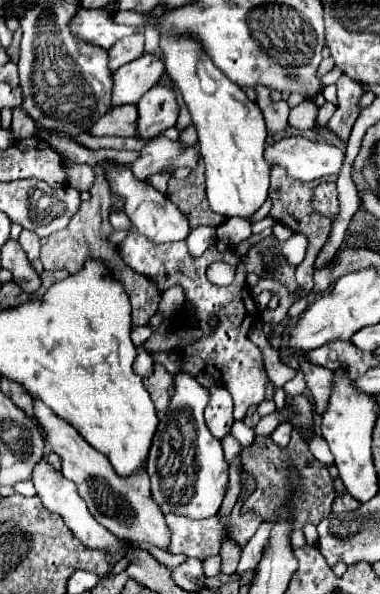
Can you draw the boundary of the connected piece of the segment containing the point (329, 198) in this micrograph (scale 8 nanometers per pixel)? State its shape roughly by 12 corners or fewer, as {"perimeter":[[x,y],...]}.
{"perimeter":[[323,182],[313,193],[313,209],[335,219],[339,199],[334,182]]}

